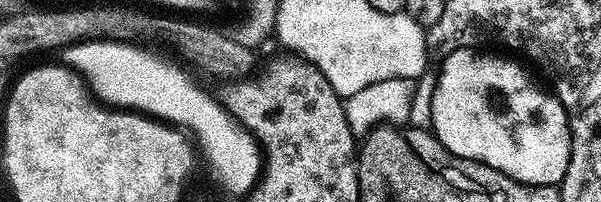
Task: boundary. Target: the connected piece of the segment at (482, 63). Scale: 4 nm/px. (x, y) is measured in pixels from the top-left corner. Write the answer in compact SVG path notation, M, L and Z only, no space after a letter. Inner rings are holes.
M463 48L462 50L454 50L454 54L443 57L439 61L440 70L435 73L436 85L433 90L433 118L431 131L438 138L438 142L442 142L442 146L446 146L446 150L450 150L450 154L461 156L467 160L473 160L479 164L490 166L494 170L498 170L502 174L506 174L510 178L514 178L520 184L535 184L537 186L556 186L563 180L566 174L566 166L570 162L570 150L572 149L572 135L570 134L570 126L568 125L568 115L560 101L556 99L551 91L539 88L530 77L524 73L524 68L520 64L515 64L507 55L504 56L487 56L487 51L473 50Z

